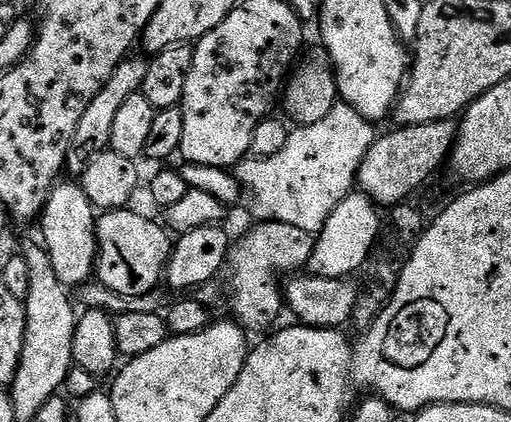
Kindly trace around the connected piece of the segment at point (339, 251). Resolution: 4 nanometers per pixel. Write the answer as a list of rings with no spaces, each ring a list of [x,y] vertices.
[[[350,193],[342,203],[335,205],[335,213],[327,217],[327,225],[316,232],[314,252],[307,264],[308,274],[318,275],[320,279],[353,277],[349,275],[355,274],[368,261],[381,235],[380,213],[373,200],[360,193]]]

